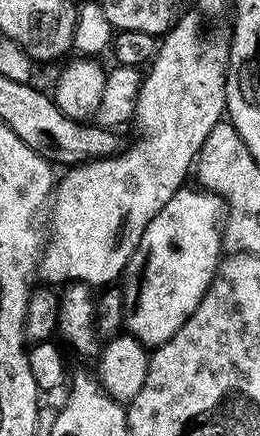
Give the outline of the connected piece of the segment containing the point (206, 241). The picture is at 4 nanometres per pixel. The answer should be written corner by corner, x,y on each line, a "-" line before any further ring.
183,188
177,190
172,196
172,200
168,200
168,204
164,204
164,208
160,208
160,212
151,222
148,224
148,228
144,232
142,237
142,246
144,247
144,254
146,250
146,263
142,266
142,279
138,282
138,295
132,298
132,305
128,310
128,330
129,333
133,334
134,337
141,339
148,348
157,348
162,343
167,342
178,329
182,327
186,321
194,315
196,308
202,302
202,298
205,297
207,292
210,291
210,286
213,285
214,279
218,277
218,269
220,263
223,261
224,253
224,234
220,229
220,222
218,226
218,217
224,214
224,203
222,197
219,194
211,194
208,190
201,188
195,188
195,190
189,190
189,188

